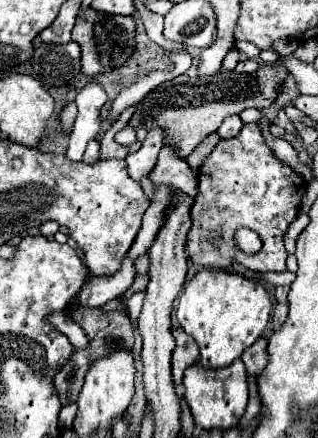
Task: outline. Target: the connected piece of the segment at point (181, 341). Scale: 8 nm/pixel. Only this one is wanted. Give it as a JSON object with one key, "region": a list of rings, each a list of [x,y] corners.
{"region":[[[182,329],[172,331],[176,339],[176,349],[172,353],[172,379],[178,391],[182,391],[182,373],[186,367],[198,361],[198,347],[196,341]]]}

